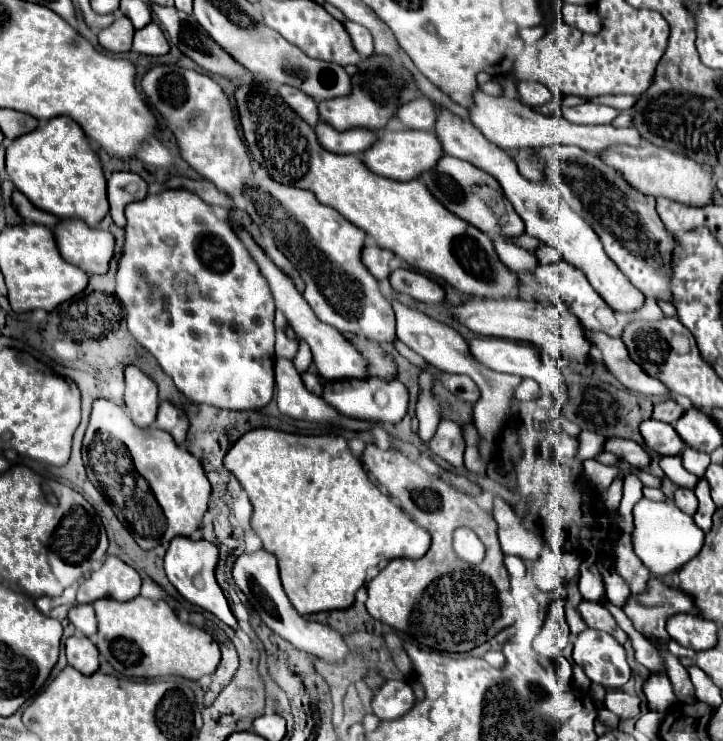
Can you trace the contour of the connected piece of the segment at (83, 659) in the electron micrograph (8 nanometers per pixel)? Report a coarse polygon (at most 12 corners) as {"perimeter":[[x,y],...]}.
{"perimeter":[[88,637],[66,641],[68,663],[84,675],[98,671],[98,649]]}

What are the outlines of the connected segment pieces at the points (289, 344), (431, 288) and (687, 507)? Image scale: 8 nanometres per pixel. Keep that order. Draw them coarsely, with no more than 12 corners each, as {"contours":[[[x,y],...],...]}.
{"contours":[[[276,333],[276,357],[294,359],[298,341]],[[396,269],[390,283],[398,293],[422,303],[446,297],[436,281]],[[678,487],[674,503],[686,515],[694,515],[698,499],[694,491]]]}

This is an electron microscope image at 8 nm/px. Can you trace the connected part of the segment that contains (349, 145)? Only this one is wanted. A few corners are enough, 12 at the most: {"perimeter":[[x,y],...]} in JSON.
{"perimeter":[[324,121],[316,135],[332,153],[364,153],[378,131],[358,127],[336,131]]}

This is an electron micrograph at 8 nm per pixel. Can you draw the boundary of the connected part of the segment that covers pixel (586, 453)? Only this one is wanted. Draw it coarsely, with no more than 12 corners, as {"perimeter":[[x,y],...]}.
{"perimeter":[[582,431],[580,459],[594,459],[604,451],[606,437]]}

